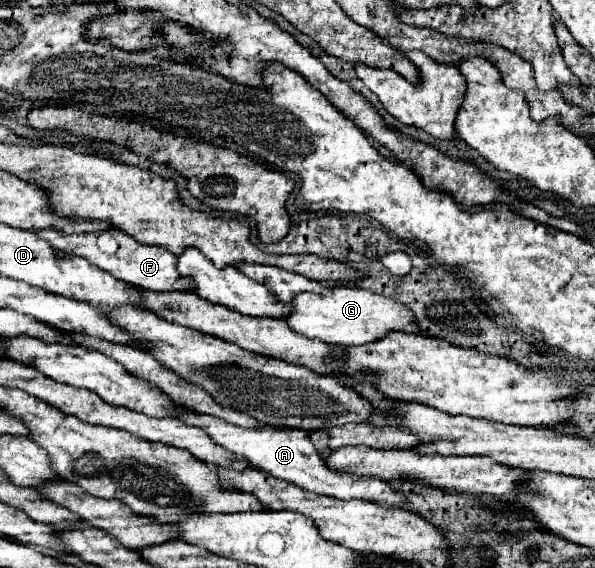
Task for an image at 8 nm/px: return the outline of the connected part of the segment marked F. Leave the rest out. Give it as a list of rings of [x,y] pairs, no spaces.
[[[41,230],[41,238],[45,238],[49,244],[53,244],[59,252],[83,256],[91,264],[111,272],[115,278],[143,288],[143,290],[155,290],[155,292],[195,292],[193,280],[185,278],[177,270],[177,256],[161,246],[145,246],[139,244],[133,236],[119,232],[119,230],[103,230],[103,232],[91,232],[91,234],[71,234],[63,236],[55,230]]]

